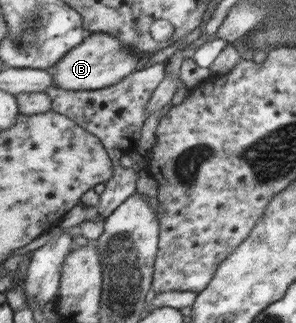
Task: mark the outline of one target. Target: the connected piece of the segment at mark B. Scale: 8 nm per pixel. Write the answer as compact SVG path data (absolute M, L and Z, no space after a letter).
M89 33L74 49L68 52L48 70L52 85L62 90L96 90L114 85L128 76L136 66L136 58L128 52L120 39L104 33Z

